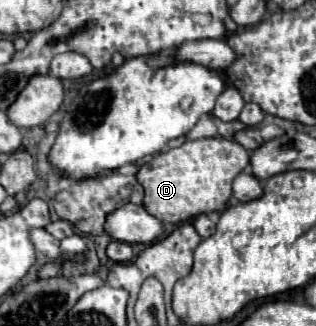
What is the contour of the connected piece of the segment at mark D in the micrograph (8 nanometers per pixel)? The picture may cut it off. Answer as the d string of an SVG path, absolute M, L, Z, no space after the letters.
M227 138L189 140L181 148L161 152L151 162L143 164L137 174L137 180L145 188L145 208L159 220L173 222L173 224L185 222L187 218L195 218L207 212L223 212L229 204L229 198L233 196L233 188L231 188L233 180L237 174L241 174L249 166L249 160L251 160L251 154L241 144L235 144L233 140L227 140Z

